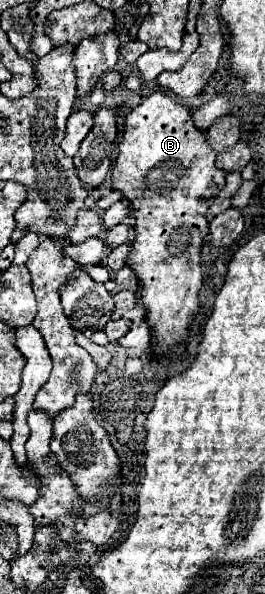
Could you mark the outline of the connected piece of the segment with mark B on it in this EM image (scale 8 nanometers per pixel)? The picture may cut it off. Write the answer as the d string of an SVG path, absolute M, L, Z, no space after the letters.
M155 91L141 105L137 105L123 125L119 139L119 155L115 167L111 169L111 187L121 191L123 197L133 207L135 215L135 241L129 253L129 267L137 273L139 283L143 285L141 303L147 309L147 319L153 329L153 343L157 353L171 351L177 343L183 341L189 323L199 311L197 293L201 289L201 247L205 235L209 233L209 221L205 217L209 205L219 195L225 185L225 171L215 165L217 153L207 141L205 131L193 125L193 117L185 105L175 103L167 93Z

